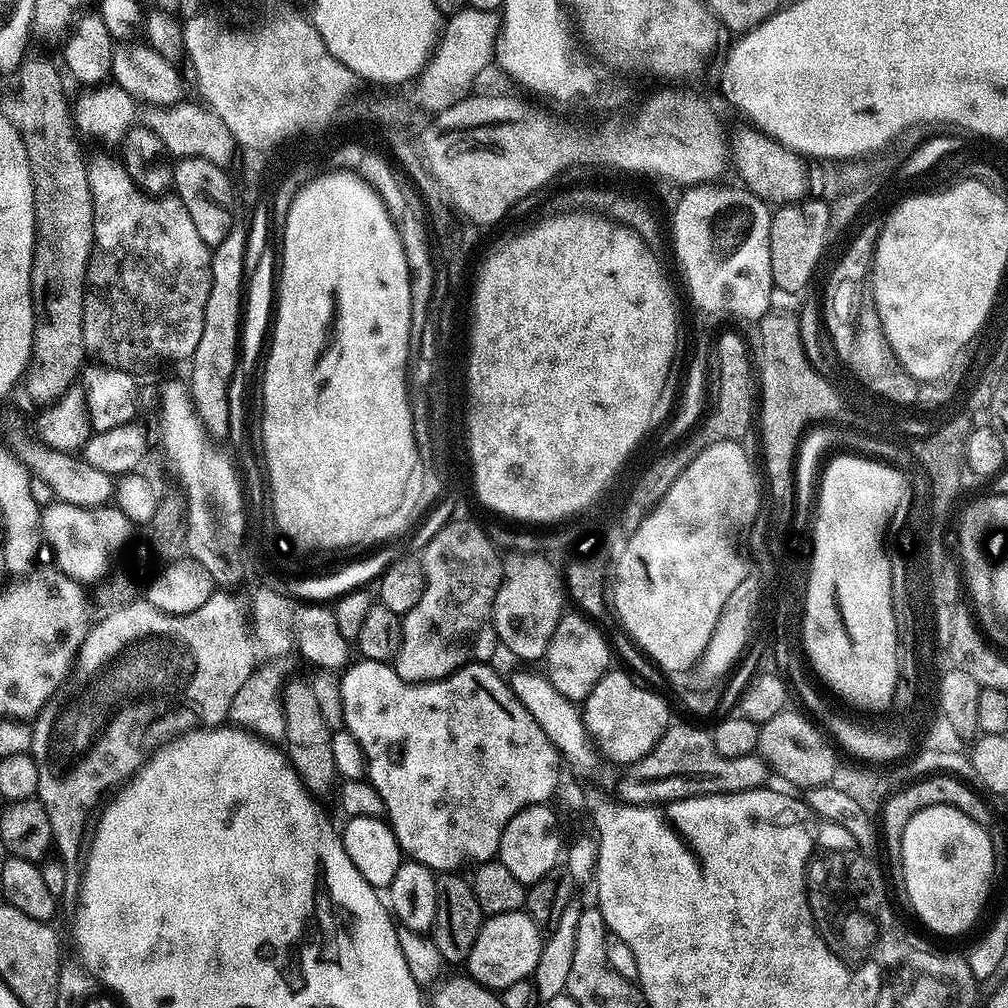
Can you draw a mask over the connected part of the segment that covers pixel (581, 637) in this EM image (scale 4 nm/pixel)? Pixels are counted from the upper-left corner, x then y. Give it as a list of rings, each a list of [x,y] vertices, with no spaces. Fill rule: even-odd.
[[[583,614],[575,615],[561,616],[554,630],[554,638],[550,638],[546,675],[558,694],[573,702],[583,702],[590,690],[594,690],[594,686],[598,686],[598,682],[610,670],[611,664],[608,663],[612,660],[612,652],[608,649],[607,638],[600,633],[601,625]]]

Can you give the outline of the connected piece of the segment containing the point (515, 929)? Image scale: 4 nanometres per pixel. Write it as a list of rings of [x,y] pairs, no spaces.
[[[527,911],[487,917],[478,930],[478,938],[474,938],[474,950],[468,955],[467,975],[487,988],[501,990],[511,983],[527,980],[535,973],[541,947],[540,927],[529,918]]]

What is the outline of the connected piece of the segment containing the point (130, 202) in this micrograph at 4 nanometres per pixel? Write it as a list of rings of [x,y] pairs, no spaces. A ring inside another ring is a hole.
[[[125,168],[121,172],[114,172],[112,182],[106,176],[102,186],[102,196],[98,194],[98,206],[102,206],[102,238],[96,239],[92,248],[92,260],[88,264],[88,286],[84,289],[84,344],[85,353],[95,358],[99,363],[118,368],[121,372],[132,372],[135,364],[152,364],[155,360],[184,360],[191,361],[194,350],[198,350],[198,338],[202,338],[202,322],[206,318],[206,298],[210,298],[212,285],[212,249],[206,242],[202,242],[198,229],[190,214],[186,214],[186,206],[175,194],[166,194],[161,198],[149,198],[137,188]]]

